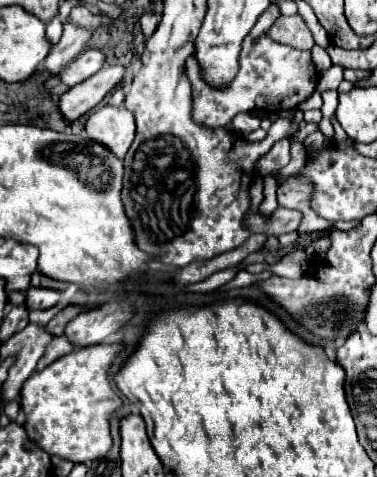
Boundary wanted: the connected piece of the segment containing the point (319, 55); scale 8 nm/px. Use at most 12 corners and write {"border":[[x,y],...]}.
{"border":[[311,48],[313,62],[319,72],[325,72],[333,64],[327,50]]}

